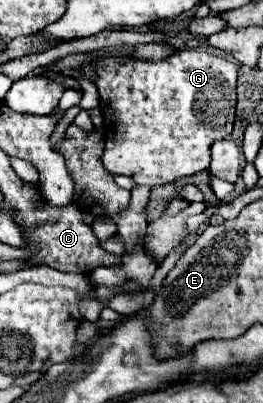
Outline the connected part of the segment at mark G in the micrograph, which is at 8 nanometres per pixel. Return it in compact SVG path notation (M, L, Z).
M182 50L160 62L132 58L118 60L118 56L108 56L96 60L92 68L96 72L100 112L106 132L104 168L112 174L130 176L136 184L144 184L150 188L174 182L184 176L192 176L196 172L208 170L212 144L232 134L238 76L238 64L234 62L208 52Z

